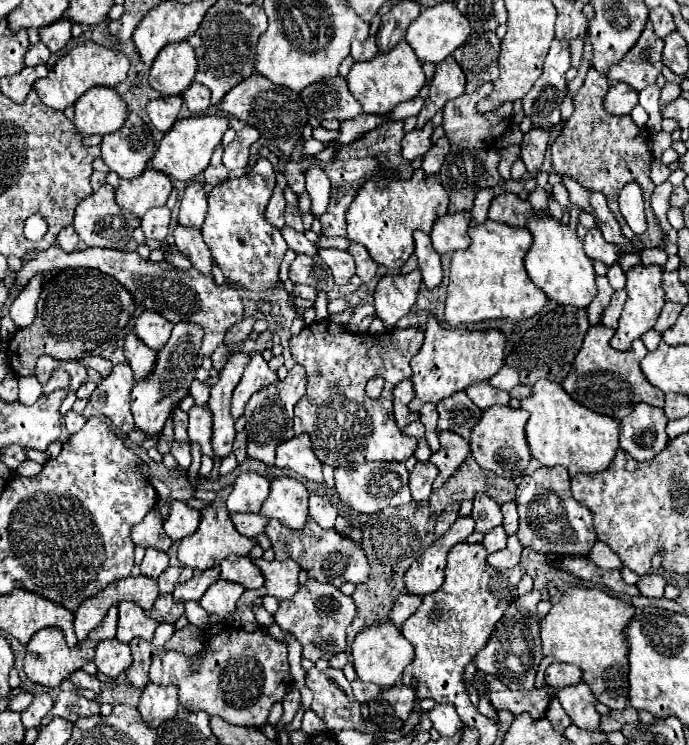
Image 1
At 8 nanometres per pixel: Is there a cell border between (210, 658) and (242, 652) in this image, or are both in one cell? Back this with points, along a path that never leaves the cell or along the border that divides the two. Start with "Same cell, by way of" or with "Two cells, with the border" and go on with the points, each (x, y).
Same cell, by way of (210, 657), (219, 655), (225, 648)

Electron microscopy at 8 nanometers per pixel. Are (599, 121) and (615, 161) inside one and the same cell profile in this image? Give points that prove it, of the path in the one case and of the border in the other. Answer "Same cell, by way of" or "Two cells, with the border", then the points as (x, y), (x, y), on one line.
Same cell, by way of (611, 158)

